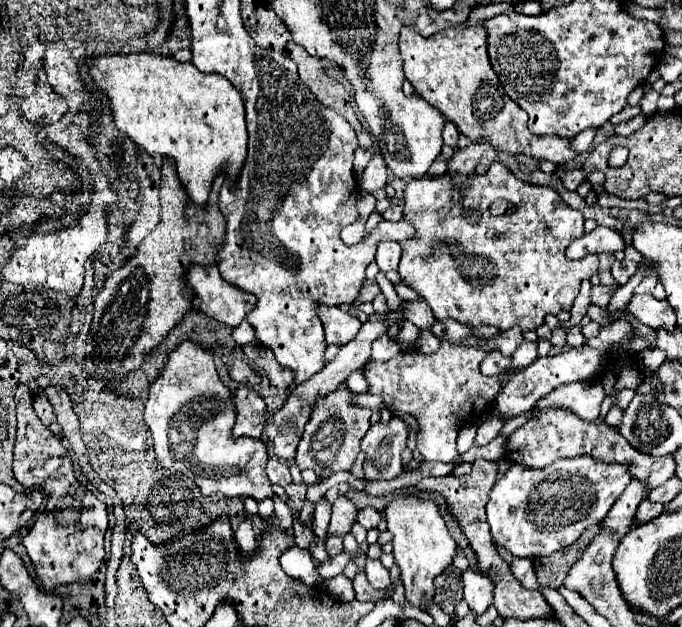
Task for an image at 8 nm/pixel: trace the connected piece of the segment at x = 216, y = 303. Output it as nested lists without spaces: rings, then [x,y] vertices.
[[[190,265],[184,281],[200,299],[200,311],[230,327],[240,325],[256,305],[256,297],[224,281],[216,265]]]

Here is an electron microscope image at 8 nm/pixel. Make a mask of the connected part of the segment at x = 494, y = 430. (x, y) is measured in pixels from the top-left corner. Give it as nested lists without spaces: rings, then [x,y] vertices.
[[[490,415],[488,421],[484,421],[484,423],[478,427],[478,433],[476,433],[474,443],[476,443],[476,445],[486,445],[486,443],[490,443],[490,441],[500,433],[502,427],[504,427],[504,419],[502,419],[500,415]]]

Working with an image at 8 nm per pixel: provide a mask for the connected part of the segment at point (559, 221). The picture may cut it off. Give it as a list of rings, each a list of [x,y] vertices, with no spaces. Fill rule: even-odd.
[[[492,163],[486,175],[470,175],[458,193],[448,175],[430,181],[410,181],[404,189],[404,219],[414,225],[416,235],[402,243],[398,273],[408,287],[424,297],[436,319],[452,317],[474,327],[496,325],[498,329],[510,329],[518,325],[522,331],[538,329],[546,315],[570,311],[580,281],[598,273],[596,255],[574,261],[564,253],[570,241],[584,235],[582,213],[568,207],[554,189],[518,179],[502,163]],[[496,201],[508,203],[508,217],[492,215],[490,209]]]

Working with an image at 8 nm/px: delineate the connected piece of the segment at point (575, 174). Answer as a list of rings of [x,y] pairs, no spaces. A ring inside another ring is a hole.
[[[572,169],[568,171],[564,177],[562,177],[562,185],[568,189],[568,191],[576,191],[576,187],[586,181],[586,171],[584,169]]]

